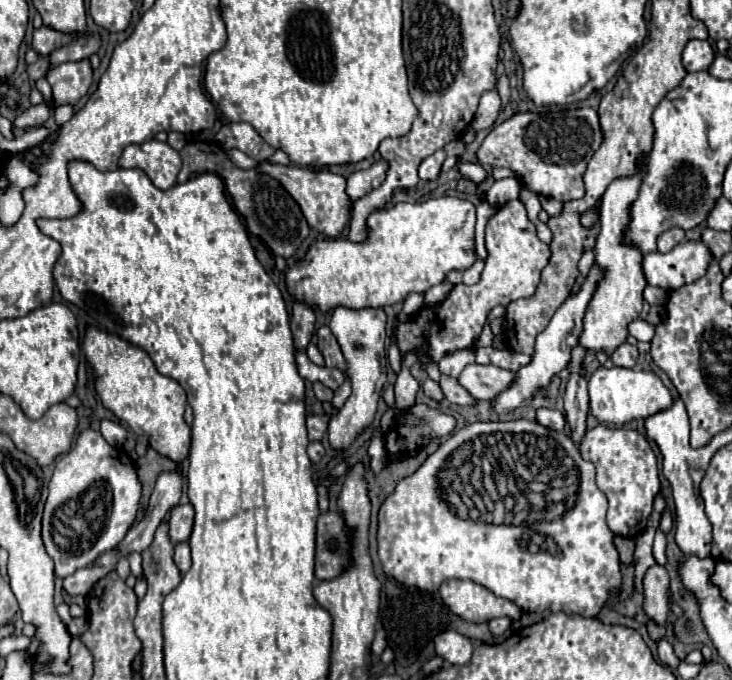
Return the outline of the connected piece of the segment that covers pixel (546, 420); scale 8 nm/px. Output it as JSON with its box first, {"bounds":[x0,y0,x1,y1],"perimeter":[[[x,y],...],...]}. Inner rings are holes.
{"bounds":[537,408,565,432],"perimeter":[[[541,408],[541,410],[537,410],[537,422],[541,426],[545,426],[545,428],[563,432],[563,428],[565,428],[565,414],[559,412],[559,410],[553,410],[553,408]]]}

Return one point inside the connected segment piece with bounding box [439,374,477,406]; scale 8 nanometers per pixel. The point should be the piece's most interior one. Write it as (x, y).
(454, 392)

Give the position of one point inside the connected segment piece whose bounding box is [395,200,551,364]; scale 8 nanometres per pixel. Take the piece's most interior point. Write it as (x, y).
(516, 257)

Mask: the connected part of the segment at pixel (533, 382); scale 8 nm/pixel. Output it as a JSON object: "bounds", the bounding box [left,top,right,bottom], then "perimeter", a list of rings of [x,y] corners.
{"bounds":[493,266,603,414],"perimeter":[[[593,266],[591,272],[589,272],[589,276],[587,276],[587,280],[583,282],[579,294],[569,296],[567,302],[555,312],[555,316],[551,318],[549,326],[537,336],[535,354],[533,354],[531,364],[527,364],[525,368],[517,370],[517,378],[515,378],[515,382],[511,384],[511,388],[507,388],[503,394],[499,394],[497,400],[493,400],[493,406],[495,406],[495,410],[497,410],[499,414],[509,412],[509,410],[515,410],[515,408],[519,408],[523,402],[531,400],[537,390],[549,386],[551,378],[553,378],[555,374],[559,374],[563,368],[569,366],[571,348],[577,344],[577,338],[579,338],[579,334],[581,334],[581,330],[583,330],[583,314],[585,314],[585,308],[587,308],[587,304],[589,304],[589,300],[591,300],[591,296],[593,296],[595,284],[601,280],[601,274],[603,274],[603,272],[601,272],[597,266]]]}

